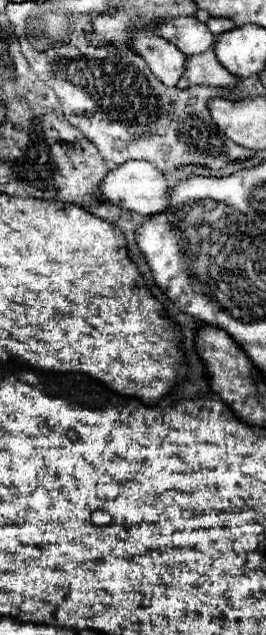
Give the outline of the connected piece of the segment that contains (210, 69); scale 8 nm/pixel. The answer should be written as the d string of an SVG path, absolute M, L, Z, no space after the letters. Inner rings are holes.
M210 49L208 53L200 53L200 57L186 57L184 77L180 77L178 87L184 89L188 85L214 85L214 87L232 87L234 77L228 73L216 59L216 53Z

